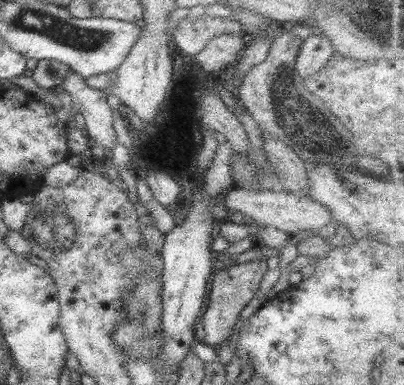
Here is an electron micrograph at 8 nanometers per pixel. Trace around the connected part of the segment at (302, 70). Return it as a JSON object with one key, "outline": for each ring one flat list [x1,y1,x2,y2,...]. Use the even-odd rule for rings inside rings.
{"outline":[[311,35,303,41,295,58,295,69,304,79,318,72,334,52,330,42,324,36]]}

